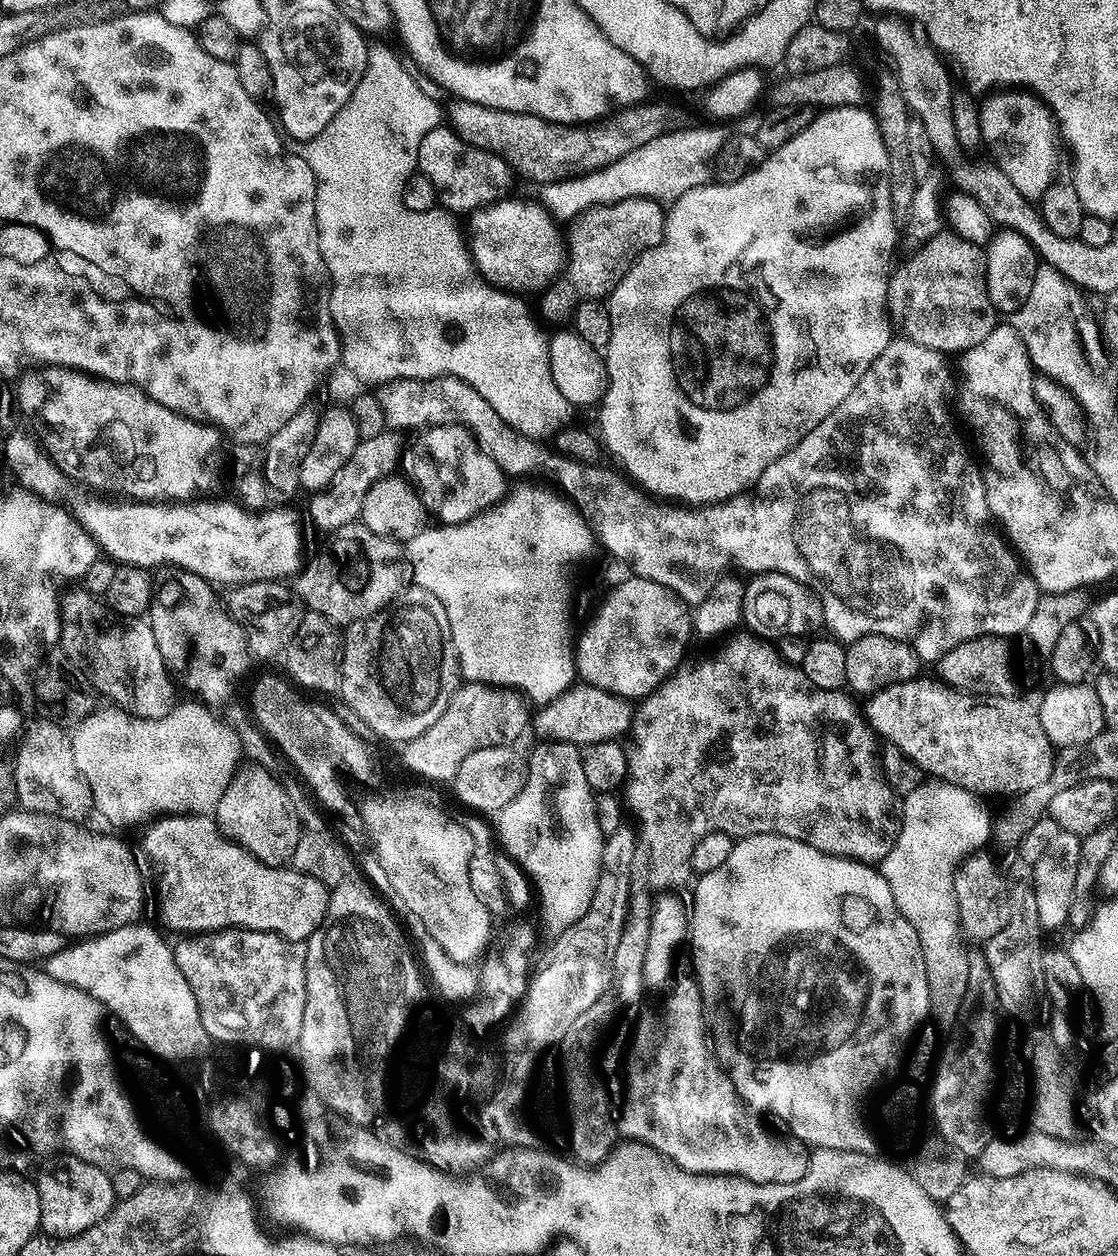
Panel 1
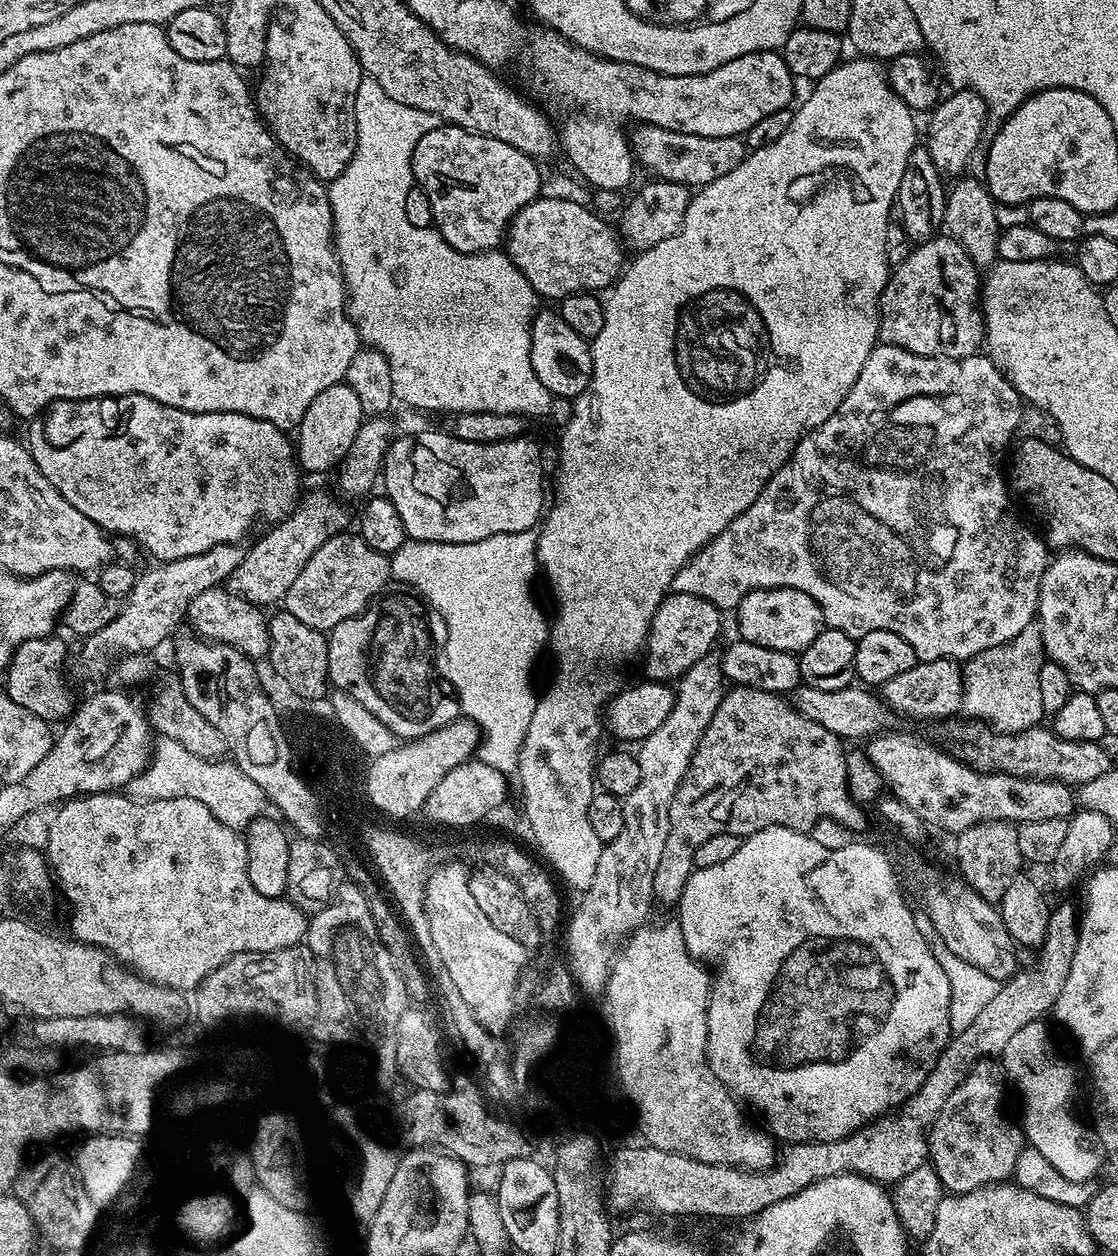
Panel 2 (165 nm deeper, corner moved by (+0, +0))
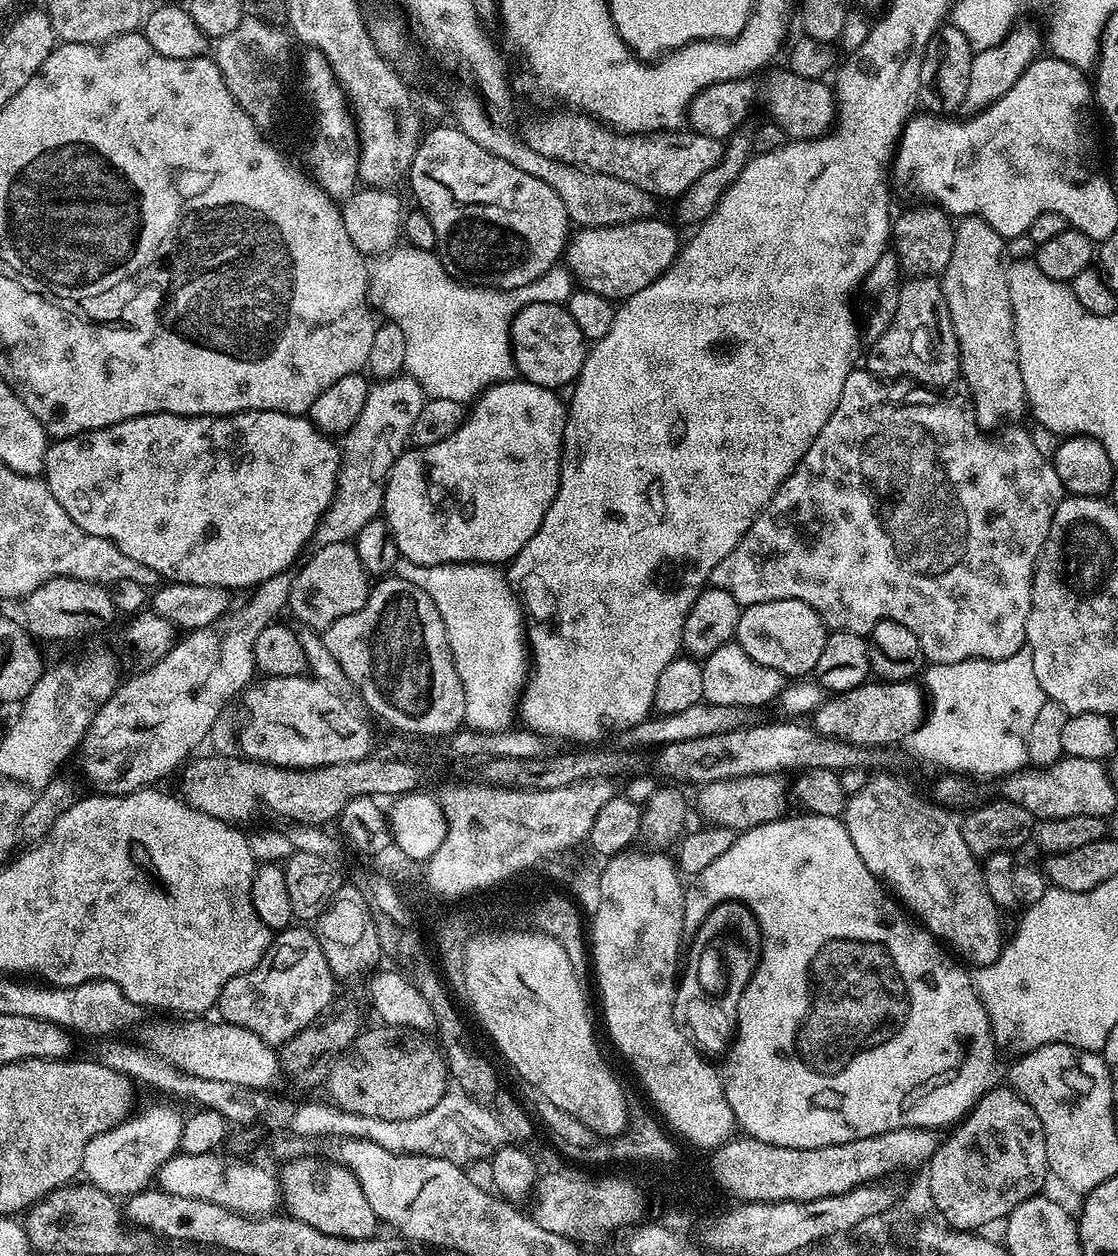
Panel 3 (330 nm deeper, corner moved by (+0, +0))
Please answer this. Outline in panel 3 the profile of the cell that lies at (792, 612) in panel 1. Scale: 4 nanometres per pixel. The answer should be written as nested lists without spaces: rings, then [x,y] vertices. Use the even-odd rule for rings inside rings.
[[[771,600],[747,605],[741,611],[734,640],[754,662],[762,662],[762,666],[770,666],[770,670],[778,670],[786,678],[804,678],[807,672],[815,673],[828,633],[824,619],[806,602]]]

